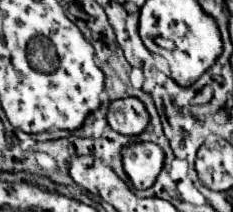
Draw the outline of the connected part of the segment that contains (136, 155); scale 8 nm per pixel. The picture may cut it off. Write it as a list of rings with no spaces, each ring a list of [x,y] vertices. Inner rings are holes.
[[[153,142],[125,146],[123,166],[127,176],[131,178],[131,184],[137,190],[145,190],[155,184],[163,168],[163,162],[165,162],[165,152]]]

